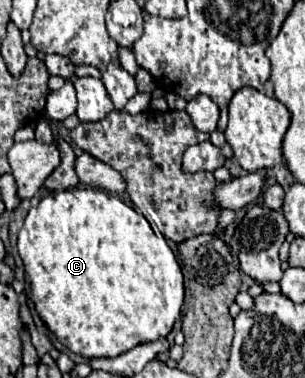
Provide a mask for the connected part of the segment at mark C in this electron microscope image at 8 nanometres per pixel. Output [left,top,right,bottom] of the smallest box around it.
[18,188,184,358]

